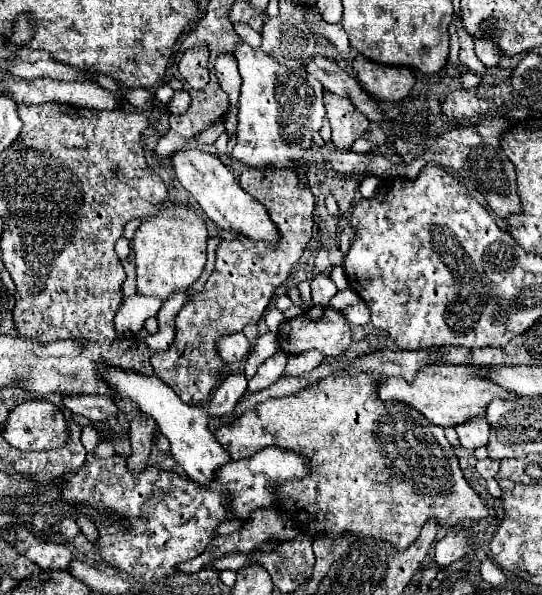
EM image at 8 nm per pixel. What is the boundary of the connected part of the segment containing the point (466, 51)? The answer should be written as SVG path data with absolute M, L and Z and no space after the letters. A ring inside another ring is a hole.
M456 22L456 28L460 36L460 62L476 74L486 74L486 66L474 54L474 42L470 40L470 36L464 36L464 32L460 32L460 22Z

